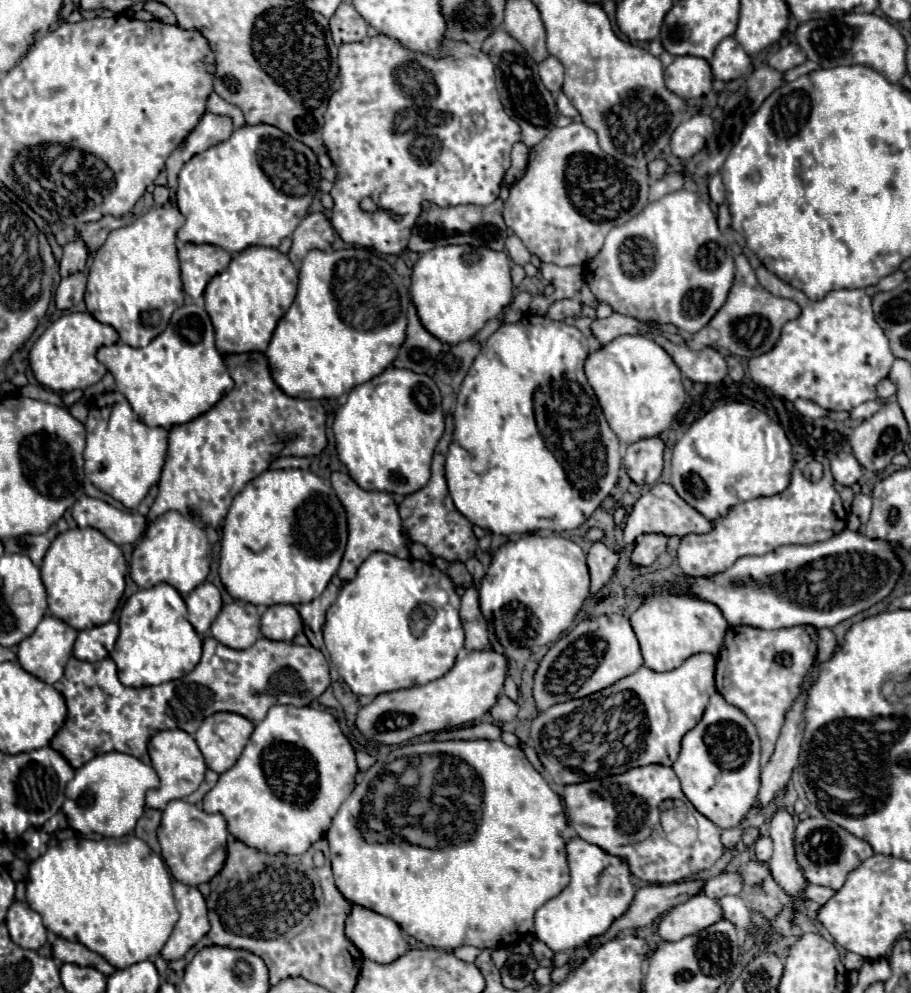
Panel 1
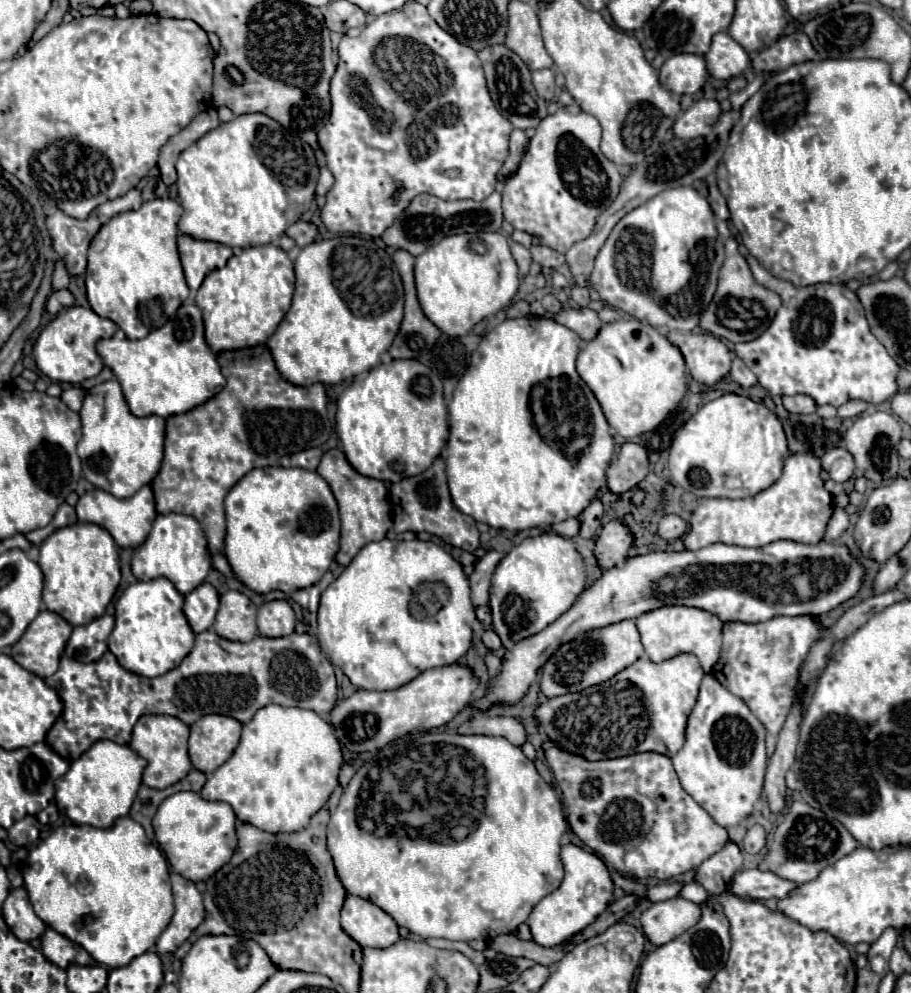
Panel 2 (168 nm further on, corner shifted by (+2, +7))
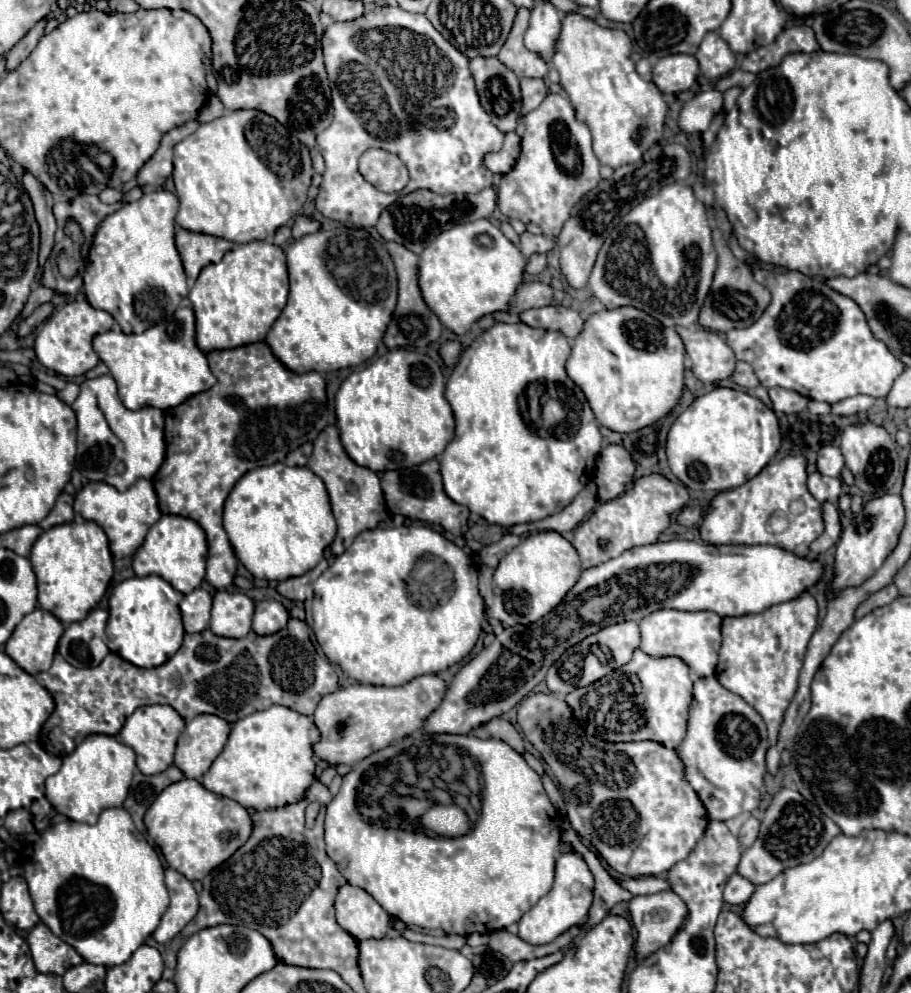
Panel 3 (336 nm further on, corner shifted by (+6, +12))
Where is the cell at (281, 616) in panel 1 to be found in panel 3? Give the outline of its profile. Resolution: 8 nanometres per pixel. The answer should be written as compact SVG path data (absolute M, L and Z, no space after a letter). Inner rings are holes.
M264 600L256 604L254 610L254 620L252 620L252 630L260 636L274 634L282 630L288 622L288 612L280 602L274 600Z

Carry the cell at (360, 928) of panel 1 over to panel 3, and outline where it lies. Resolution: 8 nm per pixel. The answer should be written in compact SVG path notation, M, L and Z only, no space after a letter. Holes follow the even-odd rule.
M352 884L338 890L336 920L356 940L382 938L390 928L388 912L366 890Z

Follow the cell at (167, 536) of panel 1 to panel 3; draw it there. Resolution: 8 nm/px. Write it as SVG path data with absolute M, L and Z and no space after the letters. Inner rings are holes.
M166 514L150 528L144 544L140 546L140 550L134 556L132 568L134 568L136 576L158 574L174 590L178 590L182 594L188 594L194 588L198 588L202 584L202 580L204 580L206 554L208 554L208 546L206 546L204 530L190 518Z

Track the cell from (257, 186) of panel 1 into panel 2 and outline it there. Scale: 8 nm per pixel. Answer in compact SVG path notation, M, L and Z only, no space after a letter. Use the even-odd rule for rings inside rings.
M264 113L238 115L230 123L220 123L182 151L176 171L184 207L180 233L228 247L276 243L310 209L318 181L312 147Z

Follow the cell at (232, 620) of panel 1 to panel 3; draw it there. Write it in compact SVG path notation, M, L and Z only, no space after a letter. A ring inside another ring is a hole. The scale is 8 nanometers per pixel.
M218 590L212 602L210 630L224 638L242 638L252 628L254 602L238 590Z

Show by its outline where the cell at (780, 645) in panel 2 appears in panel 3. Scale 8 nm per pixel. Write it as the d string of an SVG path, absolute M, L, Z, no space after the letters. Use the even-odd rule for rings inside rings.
M810 592L766 608L760 614L730 616L722 622L722 648L716 666L718 682L742 696L766 722L768 742L778 742L778 728L796 692L798 672L806 654L806 644L818 624L818 606Z

